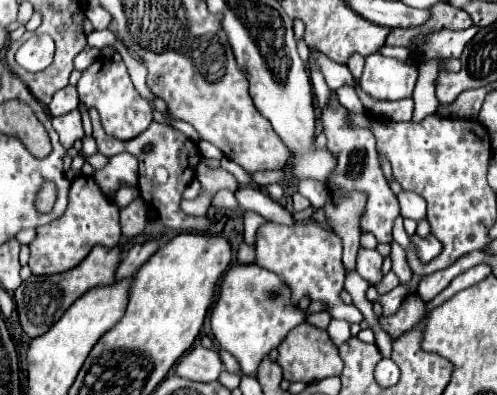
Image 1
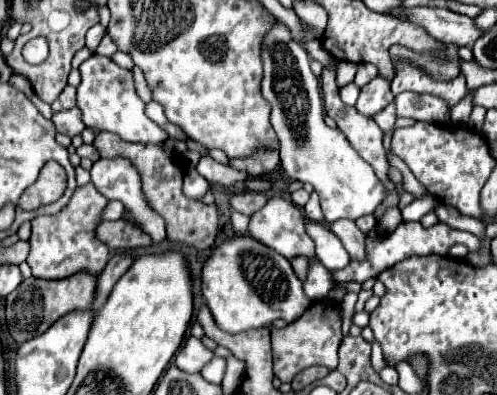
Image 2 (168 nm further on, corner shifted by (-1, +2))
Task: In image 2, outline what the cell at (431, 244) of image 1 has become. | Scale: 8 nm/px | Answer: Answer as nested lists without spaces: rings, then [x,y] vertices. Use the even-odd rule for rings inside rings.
[[[401,222],[393,232],[389,234],[381,234],[377,240],[373,238],[365,238],[367,242],[367,250],[365,250],[365,260],[349,260],[349,264],[343,268],[343,270],[335,270],[331,272],[333,280],[335,282],[349,282],[349,280],[355,280],[359,284],[363,284],[365,280],[369,278],[375,278],[379,276],[383,270],[395,266],[397,262],[409,258],[411,254],[417,254],[417,256],[427,256],[427,254],[441,254],[441,256],[447,256],[447,250],[449,246],[453,244],[465,244],[469,248],[469,252],[479,252],[481,250],[481,240],[471,234],[471,232],[461,232],[461,230],[455,230],[455,228],[449,228],[447,224],[435,224],[431,228],[423,228],[421,222]]]

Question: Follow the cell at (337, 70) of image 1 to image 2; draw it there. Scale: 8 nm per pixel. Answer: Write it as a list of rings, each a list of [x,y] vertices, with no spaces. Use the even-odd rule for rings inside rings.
[[[347,84],[347,86],[341,90],[341,100],[343,100],[347,106],[355,106],[357,96],[359,96],[359,88],[357,88],[355,84]]]

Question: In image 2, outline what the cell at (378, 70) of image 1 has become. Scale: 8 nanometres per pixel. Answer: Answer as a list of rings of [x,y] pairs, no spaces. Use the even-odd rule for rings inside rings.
[[[381,76],[373,78],[367,86],[361,88],[361,96],[357,100],[357,110],[369,118],[373,118],[377,112],[381,112],[387,104],[391,102],[391,90],[389,90],[389,82]]]

